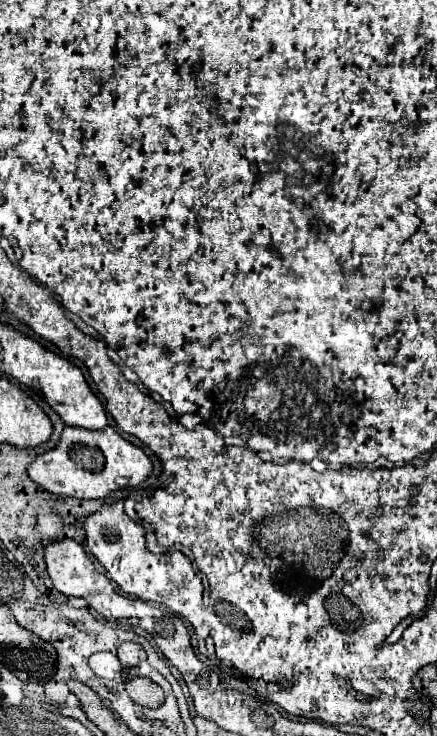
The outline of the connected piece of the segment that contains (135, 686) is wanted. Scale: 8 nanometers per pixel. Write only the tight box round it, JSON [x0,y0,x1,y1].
[125,678,165,708]

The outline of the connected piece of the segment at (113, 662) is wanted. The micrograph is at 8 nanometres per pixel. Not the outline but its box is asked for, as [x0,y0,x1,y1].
[89,652,121,680]

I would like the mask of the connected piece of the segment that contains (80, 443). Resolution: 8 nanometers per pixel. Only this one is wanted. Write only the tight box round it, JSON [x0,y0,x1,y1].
[27,426,153,498]

